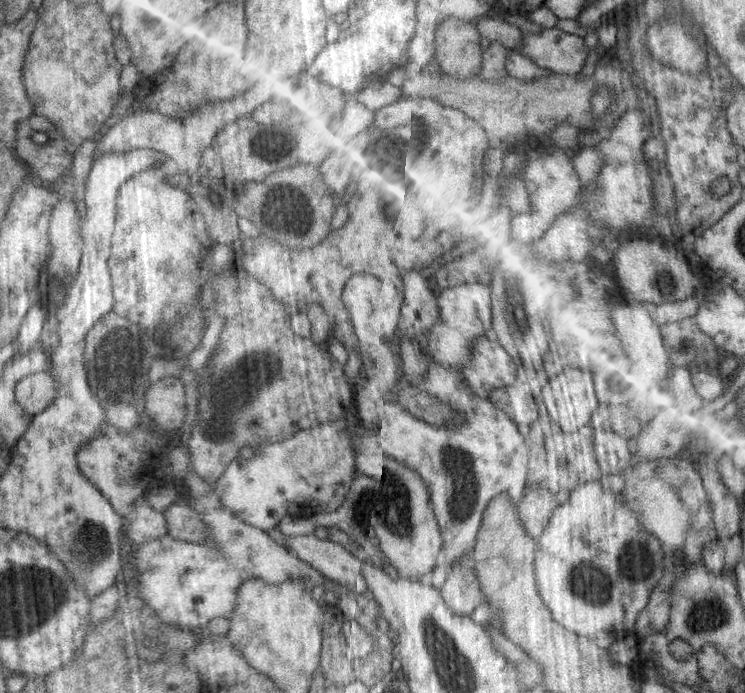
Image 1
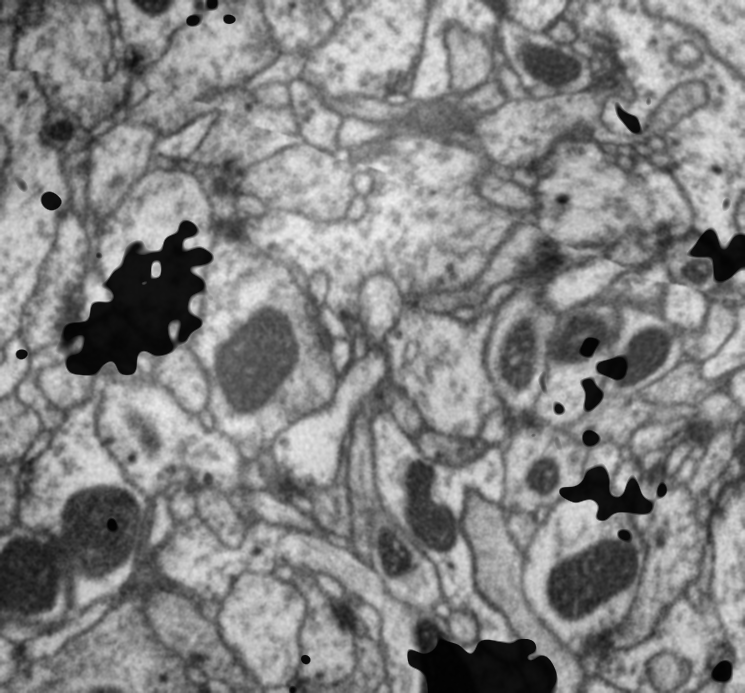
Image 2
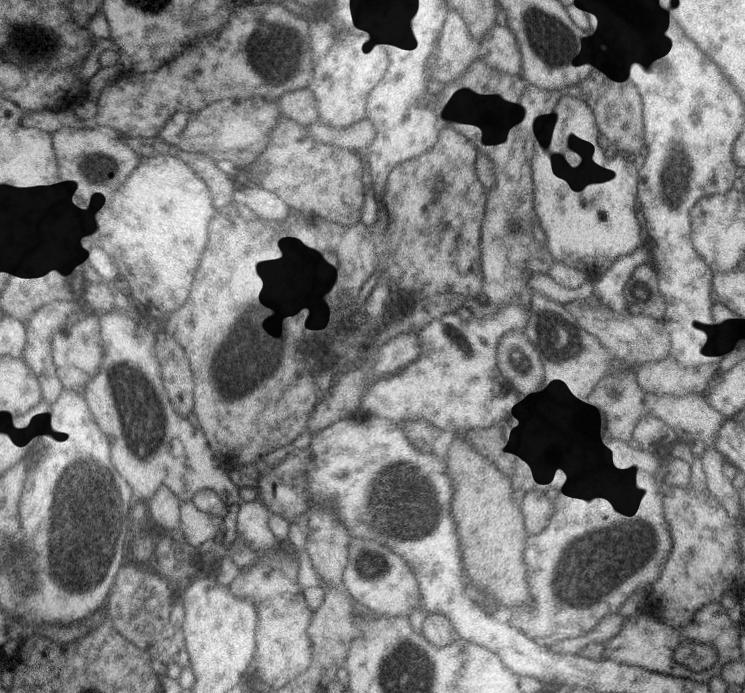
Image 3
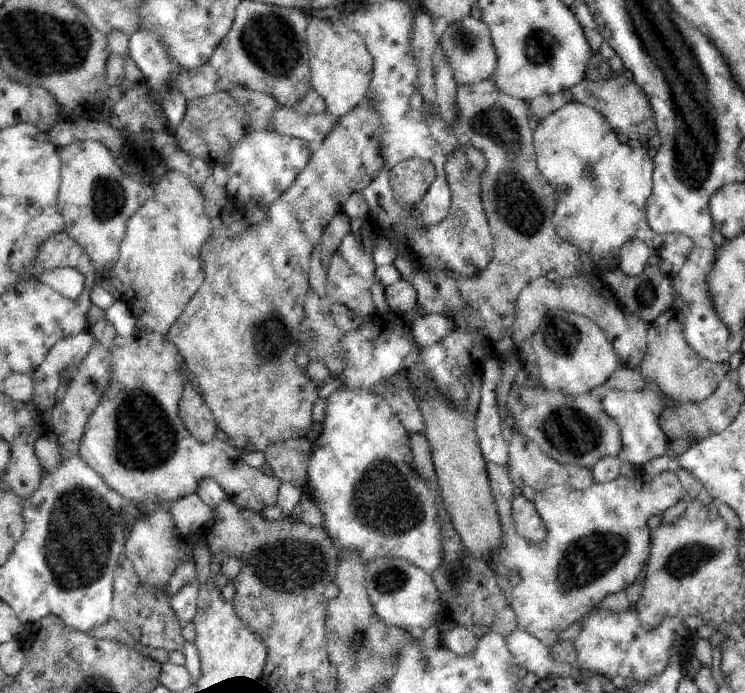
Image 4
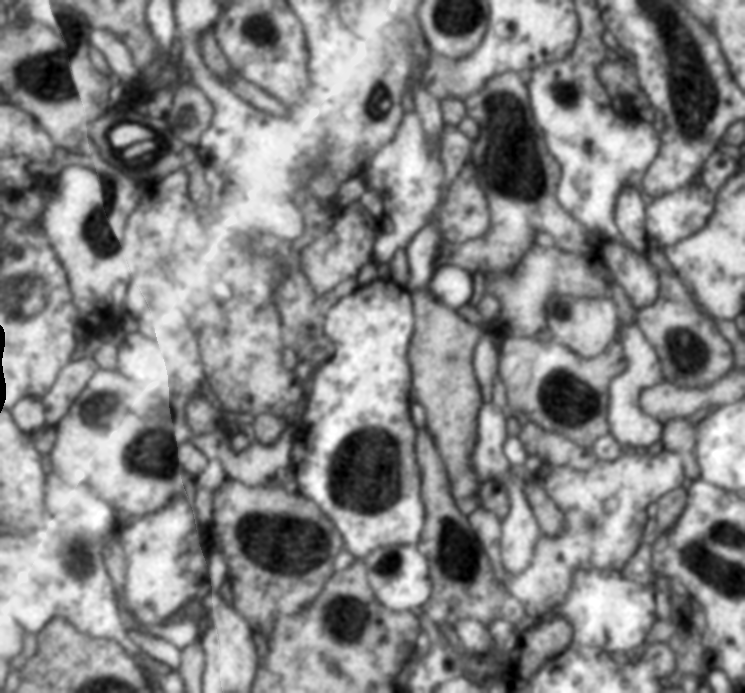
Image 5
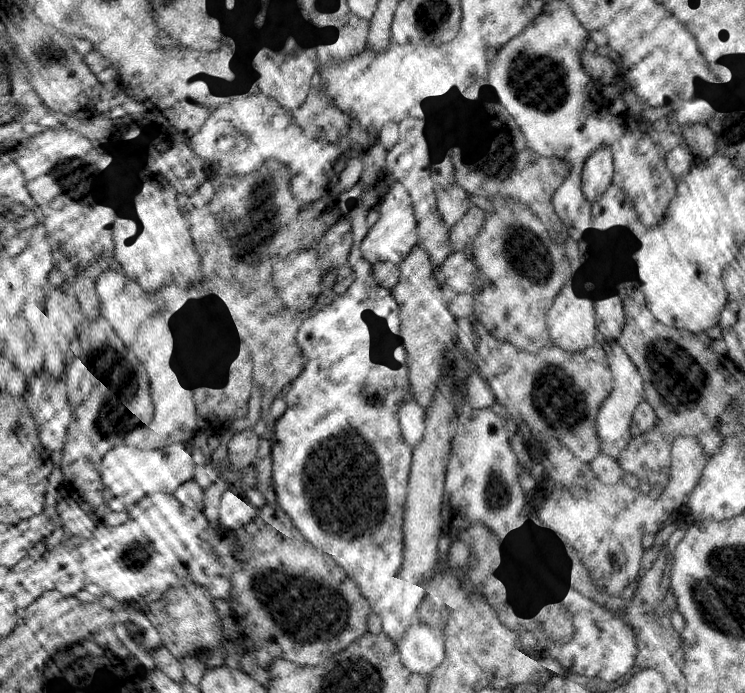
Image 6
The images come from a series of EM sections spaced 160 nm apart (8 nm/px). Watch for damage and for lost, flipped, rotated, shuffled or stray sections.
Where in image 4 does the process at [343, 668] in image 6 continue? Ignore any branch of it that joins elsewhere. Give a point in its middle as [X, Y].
[363, 648]

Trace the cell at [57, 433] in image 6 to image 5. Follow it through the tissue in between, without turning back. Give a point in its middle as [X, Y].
[30, 414]

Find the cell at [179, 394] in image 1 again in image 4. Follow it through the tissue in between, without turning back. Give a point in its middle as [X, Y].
[196, 415]

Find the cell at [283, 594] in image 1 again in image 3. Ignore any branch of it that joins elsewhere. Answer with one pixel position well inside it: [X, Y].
[220, 631]

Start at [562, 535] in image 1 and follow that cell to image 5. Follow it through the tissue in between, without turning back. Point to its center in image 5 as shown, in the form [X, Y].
[604, 509]

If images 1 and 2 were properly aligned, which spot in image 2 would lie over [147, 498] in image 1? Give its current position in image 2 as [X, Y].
[167, 476]

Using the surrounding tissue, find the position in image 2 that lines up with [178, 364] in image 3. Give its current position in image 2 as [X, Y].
[194, 381]

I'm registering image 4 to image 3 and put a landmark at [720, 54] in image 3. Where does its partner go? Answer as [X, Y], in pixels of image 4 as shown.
[739, 52]

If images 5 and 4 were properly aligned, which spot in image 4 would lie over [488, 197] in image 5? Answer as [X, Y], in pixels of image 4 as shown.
[488, 221]

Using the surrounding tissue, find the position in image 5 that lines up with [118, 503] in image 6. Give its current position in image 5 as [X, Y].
[118, 496]

